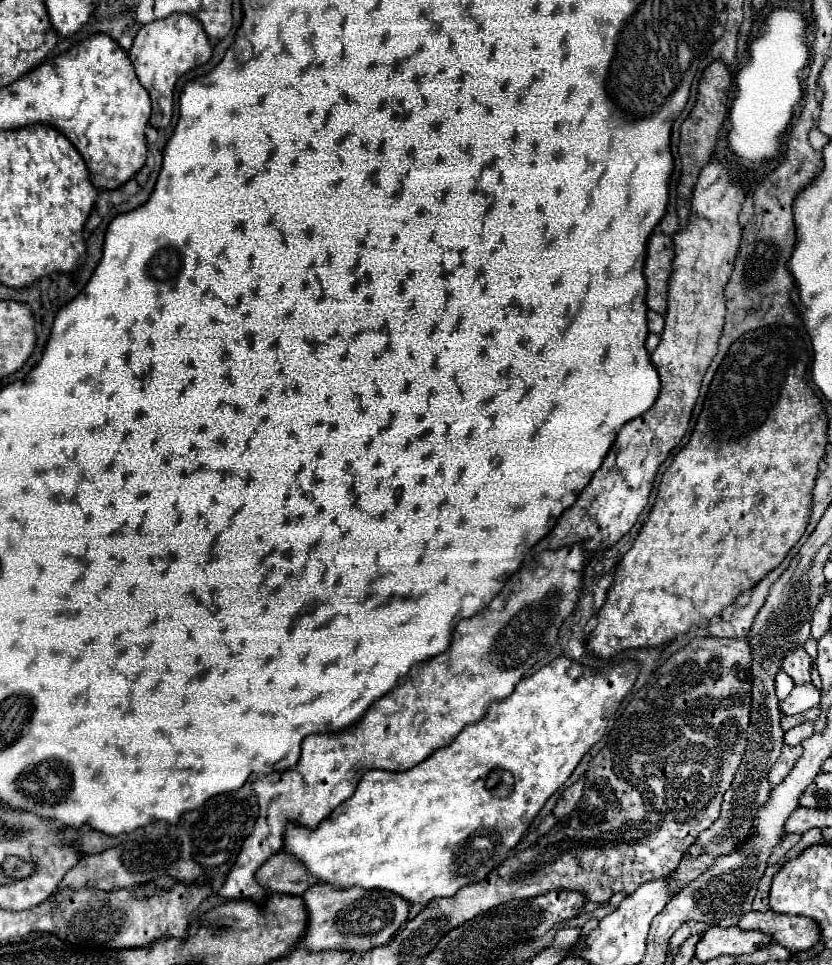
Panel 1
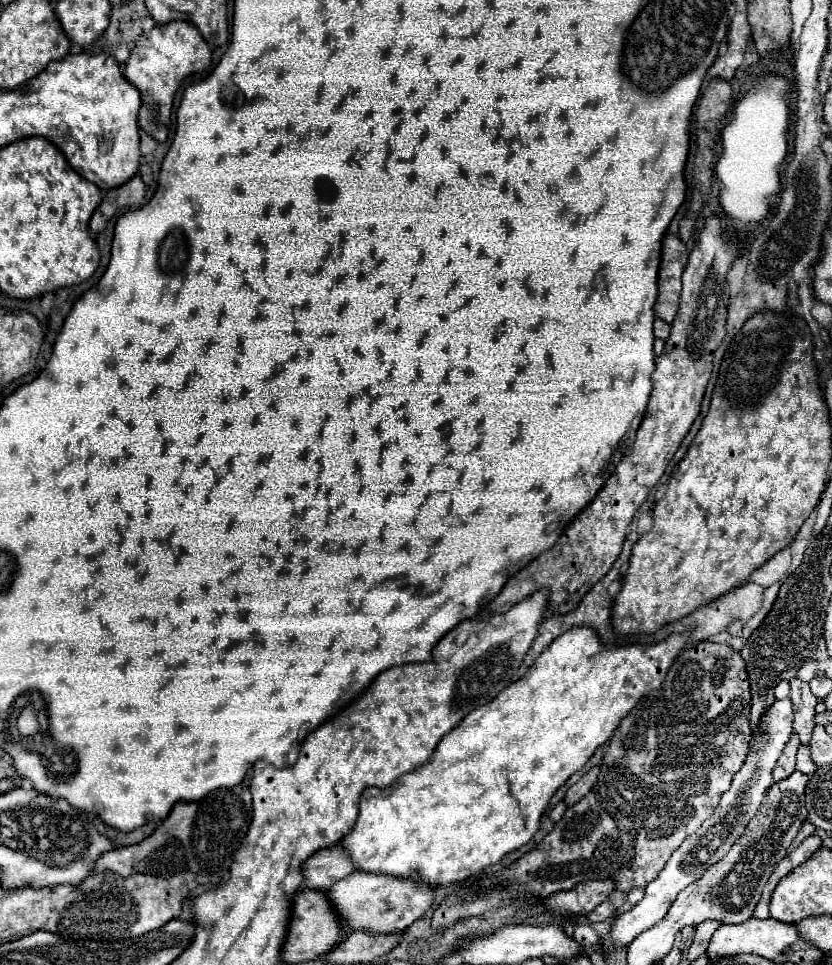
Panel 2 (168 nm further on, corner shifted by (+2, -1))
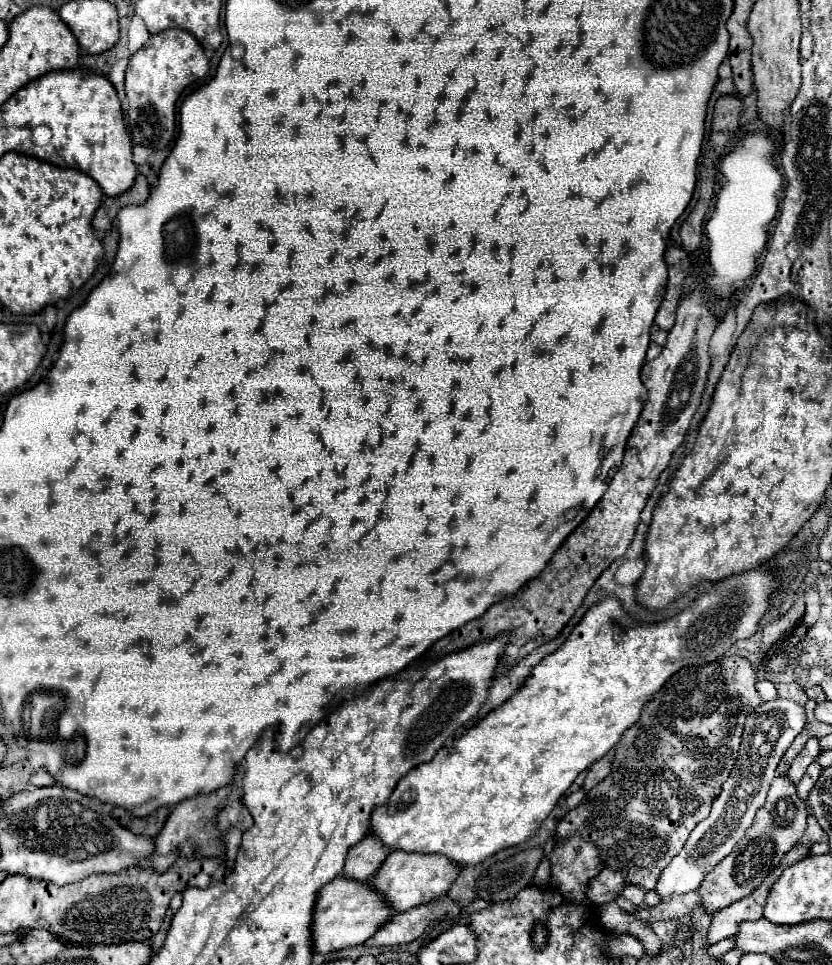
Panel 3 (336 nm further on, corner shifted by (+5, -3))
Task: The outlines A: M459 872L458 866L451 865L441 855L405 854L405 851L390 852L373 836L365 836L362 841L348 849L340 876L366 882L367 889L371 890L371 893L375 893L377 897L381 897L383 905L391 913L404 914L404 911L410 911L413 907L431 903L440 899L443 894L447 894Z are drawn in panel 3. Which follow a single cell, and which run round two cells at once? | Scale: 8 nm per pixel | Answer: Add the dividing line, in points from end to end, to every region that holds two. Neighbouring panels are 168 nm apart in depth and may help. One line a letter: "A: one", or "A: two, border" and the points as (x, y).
A: two, border (390, 852), (377, 870), (365, 881)

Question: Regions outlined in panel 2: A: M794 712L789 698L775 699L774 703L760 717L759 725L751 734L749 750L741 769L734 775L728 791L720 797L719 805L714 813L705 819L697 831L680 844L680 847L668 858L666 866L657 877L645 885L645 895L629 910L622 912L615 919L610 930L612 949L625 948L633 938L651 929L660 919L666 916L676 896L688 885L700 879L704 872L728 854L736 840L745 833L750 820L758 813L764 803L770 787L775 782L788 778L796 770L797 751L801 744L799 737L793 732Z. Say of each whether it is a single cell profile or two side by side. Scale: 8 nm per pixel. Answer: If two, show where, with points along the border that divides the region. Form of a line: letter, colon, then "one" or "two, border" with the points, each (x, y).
A: two, border (792, 731), (773, 766), (772, 778), (775, 781)

